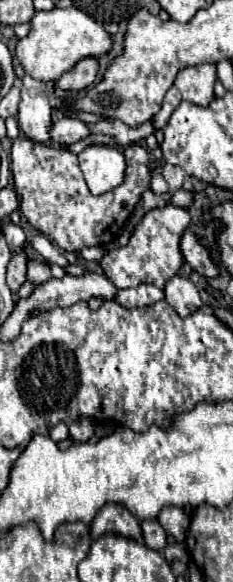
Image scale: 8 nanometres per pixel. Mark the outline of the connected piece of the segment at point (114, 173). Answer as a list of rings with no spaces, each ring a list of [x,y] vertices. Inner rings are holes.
[[[88,145],[78,153],[78,159],[88,189],[94,195],[108,193],[126,179],[126,159],[116,147]]]

